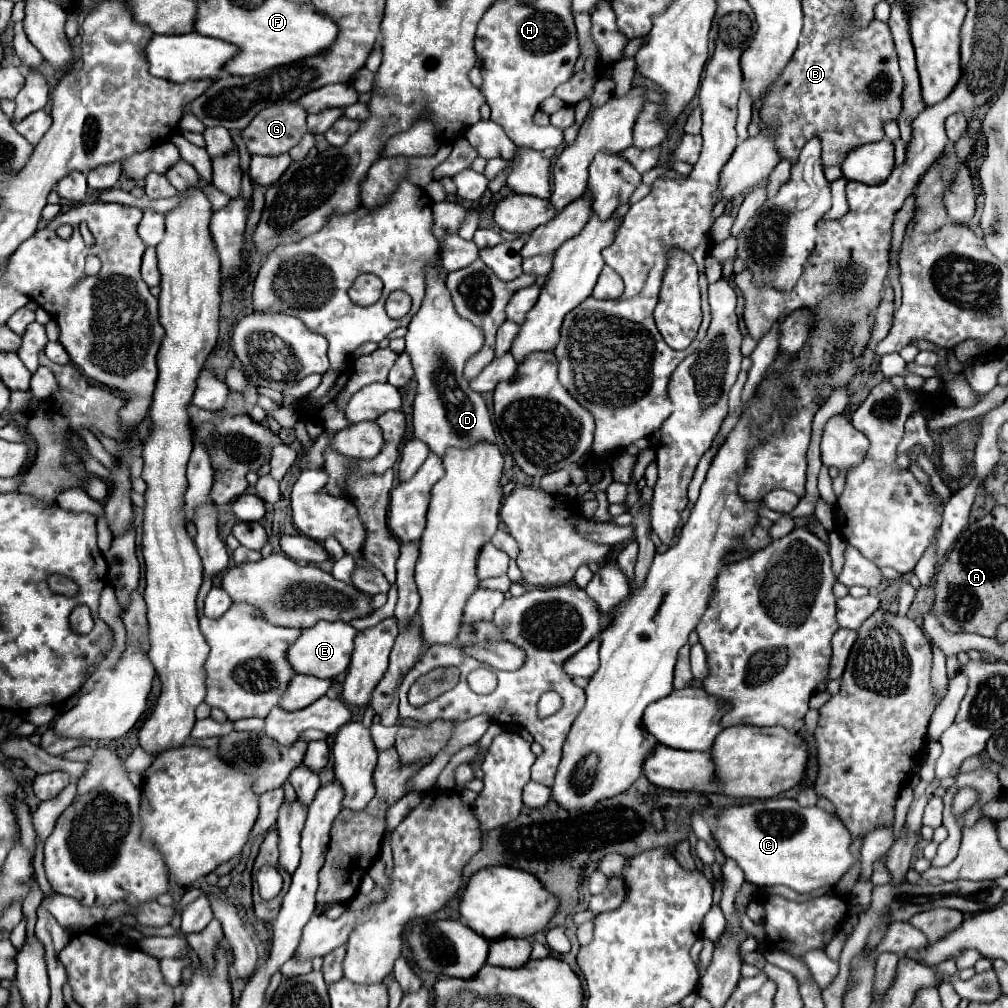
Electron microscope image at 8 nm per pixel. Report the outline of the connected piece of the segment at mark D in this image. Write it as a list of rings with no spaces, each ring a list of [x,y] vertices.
[[[428,269],[428,287],[420,311],[412,317],[406,333],[406,351],[412,361],[418,393],[414,399],[414,437],[424,441],[432,453],[444,455],[448,447],[466,449],[478,441],[494,441],[488,407],[478,391],[472,391],[462,375],[468,357],[484,345],[484,333],[454,309],[444,279]]]

